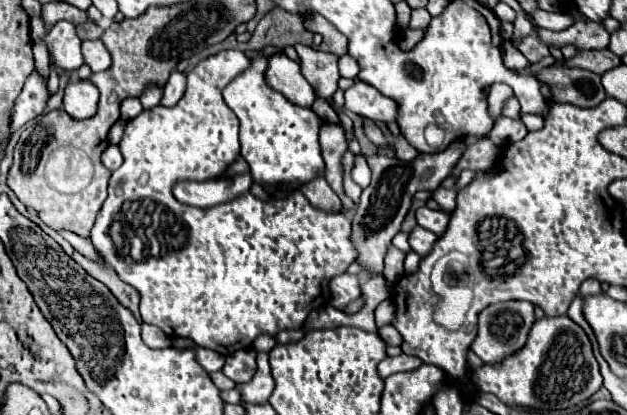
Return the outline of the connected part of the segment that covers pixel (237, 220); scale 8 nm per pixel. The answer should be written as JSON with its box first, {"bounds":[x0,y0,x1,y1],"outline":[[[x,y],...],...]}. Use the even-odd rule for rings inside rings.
{"bounds":[91,50,357,356],"outline":[[[223,50],[209,56],[189,72],[187,94],[175,106],[155,106],[127,124],[119,146],[123,164],[111,176],[109,196],[91,230],[91,242],[97,246],[101,258],[125,284],[139,292],[143,322],[159,326],[169,338],[191,338],[222,356],[251,348],[253,340],[263,332],[275,336],[281,330],[301,328],[313,308],[329,304],[329,280],[343,274],[353,264],[353,252],[357,252],[349,240],[351,220],[341,212],[335,214],[311,206],[299,190],[285,198],[271,196],[267,200],[243,192],[237,200],[207,210],[171,202],[171,198],[175,198],[171,192],[175,182],[183,178],[211,180],[221,176],[221,172],[235,162],[239,154],[239,120],[233,110],[225,106],[221,90],[249,68],[249,62],[251,60],[239,50]],[[127,238],[139,240],[141,256],[131,256],[133,242]],[[259,266],[281,266],[281,272],[251,272],[251,268]]]}

